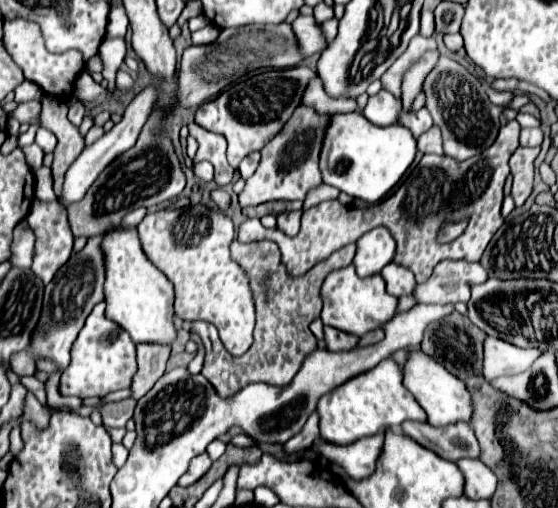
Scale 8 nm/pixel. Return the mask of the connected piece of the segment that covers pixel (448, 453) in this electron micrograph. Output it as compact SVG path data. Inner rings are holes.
M403 422L401 428L407 436L445 460L457 462L459 458L479 458L479 444L467 422L455 422L445 428L435 428L427 422Z

